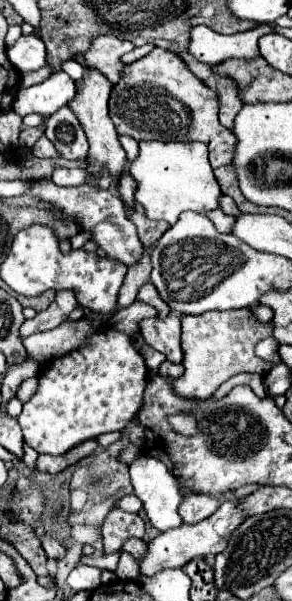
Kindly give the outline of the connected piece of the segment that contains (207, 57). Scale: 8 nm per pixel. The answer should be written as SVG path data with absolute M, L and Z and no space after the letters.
M261 24L260 28L238 34L216 34L206 26L194 26L190 32L190 54L210 66L218 66L226 60L252 59L260 56L258 39L262 34L273 33L275 24Z

